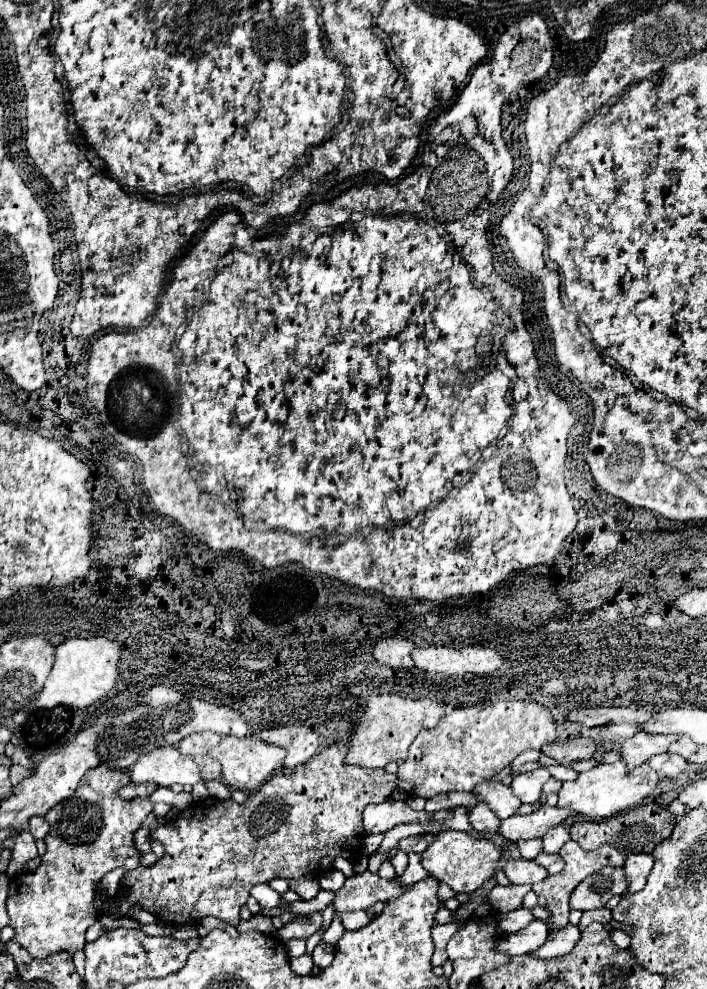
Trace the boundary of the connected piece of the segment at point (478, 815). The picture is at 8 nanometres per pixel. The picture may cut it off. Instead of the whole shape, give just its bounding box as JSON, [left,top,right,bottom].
[468,804,500,834]

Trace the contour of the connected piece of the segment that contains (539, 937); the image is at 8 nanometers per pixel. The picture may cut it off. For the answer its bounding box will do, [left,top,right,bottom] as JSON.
[500,920,548,956]

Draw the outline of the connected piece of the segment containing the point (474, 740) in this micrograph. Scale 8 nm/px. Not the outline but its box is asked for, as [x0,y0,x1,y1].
[398,700,556,800]

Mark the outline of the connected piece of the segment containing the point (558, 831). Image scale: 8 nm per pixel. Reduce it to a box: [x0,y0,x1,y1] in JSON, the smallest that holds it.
[542,826,570,854]

